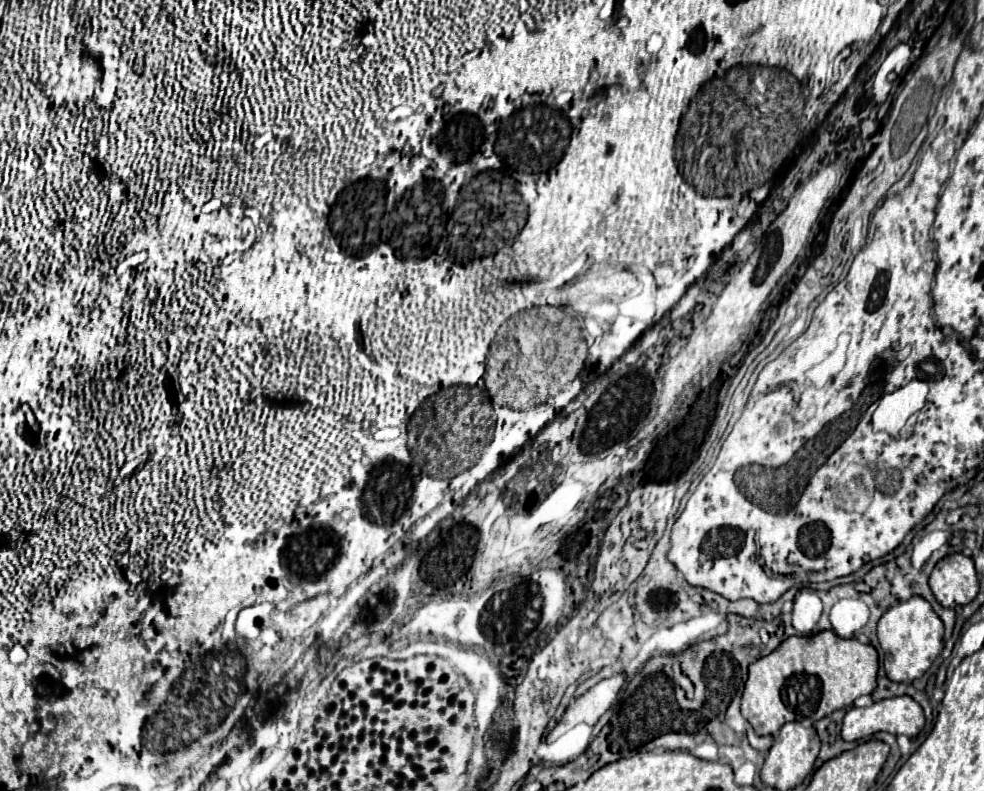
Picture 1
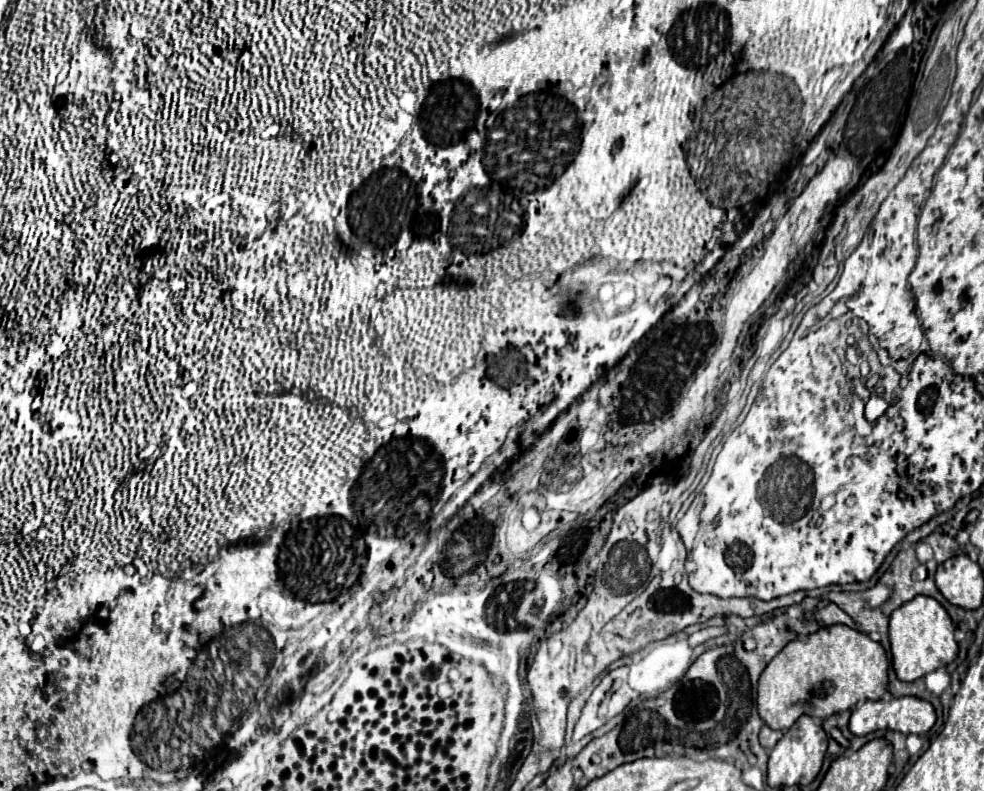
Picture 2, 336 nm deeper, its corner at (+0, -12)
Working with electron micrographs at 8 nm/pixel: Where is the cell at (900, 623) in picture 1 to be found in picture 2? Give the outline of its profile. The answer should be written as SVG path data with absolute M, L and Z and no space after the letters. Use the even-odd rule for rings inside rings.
M918 595L898 607L890 617L890 645L892 667L900 681L916 681L930 671L954 661L958 655L958 641L954 639L954 631L956 627L948 611L934 597Z

